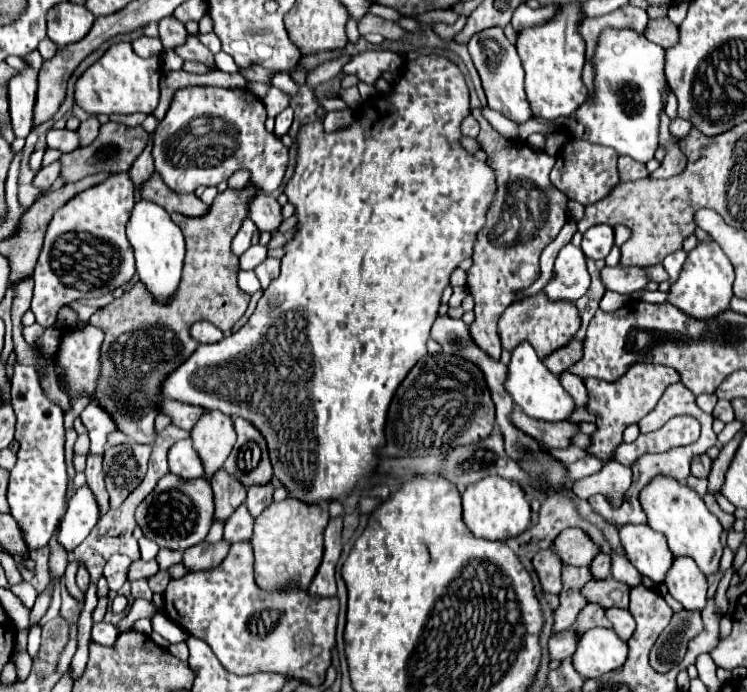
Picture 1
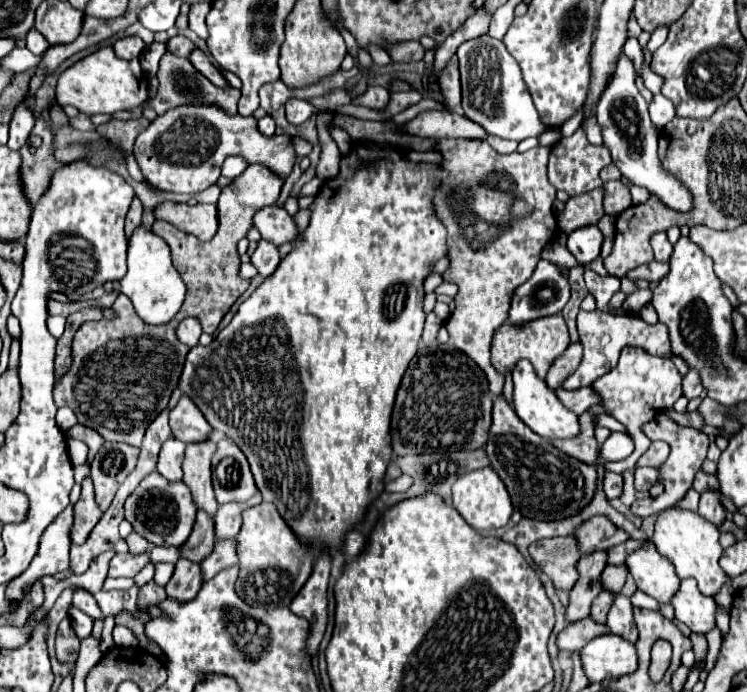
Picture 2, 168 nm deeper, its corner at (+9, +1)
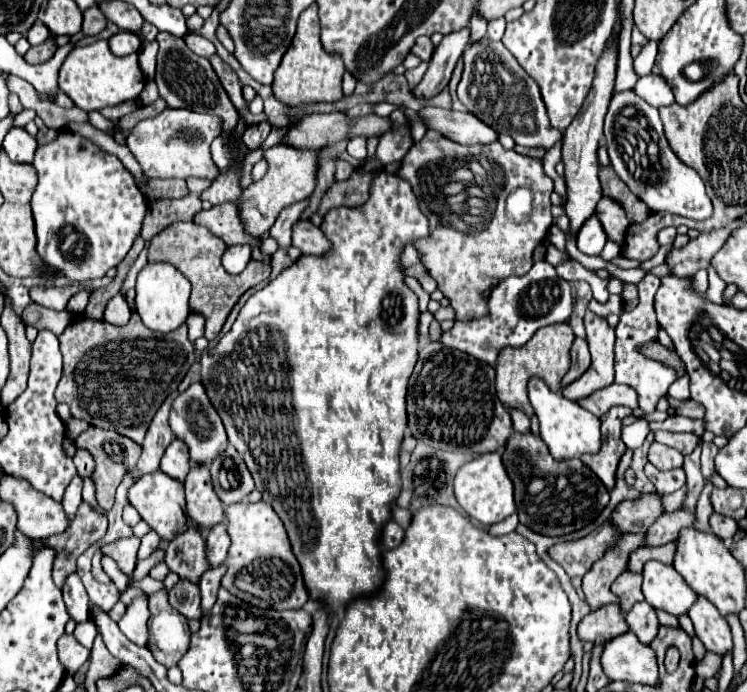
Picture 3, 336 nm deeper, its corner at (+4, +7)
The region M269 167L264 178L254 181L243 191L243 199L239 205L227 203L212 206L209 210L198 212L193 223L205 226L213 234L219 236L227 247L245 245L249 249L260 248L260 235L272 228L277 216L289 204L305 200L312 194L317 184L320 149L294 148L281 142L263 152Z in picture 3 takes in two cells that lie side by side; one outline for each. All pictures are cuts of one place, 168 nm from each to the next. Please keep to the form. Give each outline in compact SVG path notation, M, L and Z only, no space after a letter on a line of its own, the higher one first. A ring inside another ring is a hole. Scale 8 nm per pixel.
M281 142L263 152L269 167L264 178L254 181L243 191L243 199L237 205L240 218L249 233L261 235L272 228L277 216L289 204L305 200L312 194L317 184L320 149L294 148Z
M219 204L209 210L202 209L194 217L193 223L208 228L213 234L219 236L227 247L245 245L249 249L261 249L263 242L260 240L260 235L247 231L235 204Z

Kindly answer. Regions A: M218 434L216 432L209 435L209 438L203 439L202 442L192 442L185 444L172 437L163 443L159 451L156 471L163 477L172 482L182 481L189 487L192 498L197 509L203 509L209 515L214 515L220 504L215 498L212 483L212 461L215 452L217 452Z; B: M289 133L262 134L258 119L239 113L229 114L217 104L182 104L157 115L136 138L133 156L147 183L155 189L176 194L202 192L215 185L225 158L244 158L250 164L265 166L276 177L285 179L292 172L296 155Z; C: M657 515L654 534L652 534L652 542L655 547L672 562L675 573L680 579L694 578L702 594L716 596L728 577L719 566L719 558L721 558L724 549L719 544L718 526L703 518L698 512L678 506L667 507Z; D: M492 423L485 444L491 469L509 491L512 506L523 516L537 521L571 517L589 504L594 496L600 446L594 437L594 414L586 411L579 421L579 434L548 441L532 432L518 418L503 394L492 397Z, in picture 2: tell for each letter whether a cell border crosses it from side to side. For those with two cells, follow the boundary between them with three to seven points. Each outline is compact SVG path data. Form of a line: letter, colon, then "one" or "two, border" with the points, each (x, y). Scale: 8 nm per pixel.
A: two, border (186, 444), (181, 465), (183, 472), (182, 480)
B: one
C: one
D: two, border (549, 443), (568, 455), (596, 465)

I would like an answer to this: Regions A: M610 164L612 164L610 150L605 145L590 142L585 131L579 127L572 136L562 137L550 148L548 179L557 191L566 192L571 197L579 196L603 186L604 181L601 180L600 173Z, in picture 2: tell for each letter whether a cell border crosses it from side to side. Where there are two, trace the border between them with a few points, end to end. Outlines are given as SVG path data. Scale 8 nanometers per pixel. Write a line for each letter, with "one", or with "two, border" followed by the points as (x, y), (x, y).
A: one

